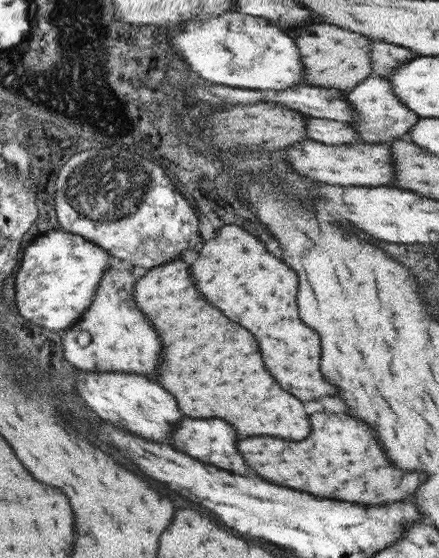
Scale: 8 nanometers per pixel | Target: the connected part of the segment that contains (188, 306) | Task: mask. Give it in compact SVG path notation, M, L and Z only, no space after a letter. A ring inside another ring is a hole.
M173 260L150 269L135 282L133 298L157 334L161 334L163 360L155 372L161 376L149 378L171 390L179 402L177 408L185 416L221 418L229 422L239 436L265 434L293 442L307 438L311 426L303 402L285 392L265 370L253 334L233 324L201 298L189 278L189 266L185 262ZM189 356L199 356L203 360L183 360Z

